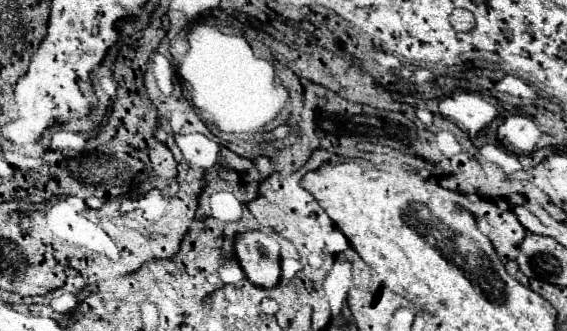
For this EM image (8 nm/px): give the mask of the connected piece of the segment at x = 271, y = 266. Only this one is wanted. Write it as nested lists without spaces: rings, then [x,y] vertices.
[[[244,230],[234,234],[234,254],[238,256],[250,282],[274,286],[280,280],[280,246],[264,230]]]

